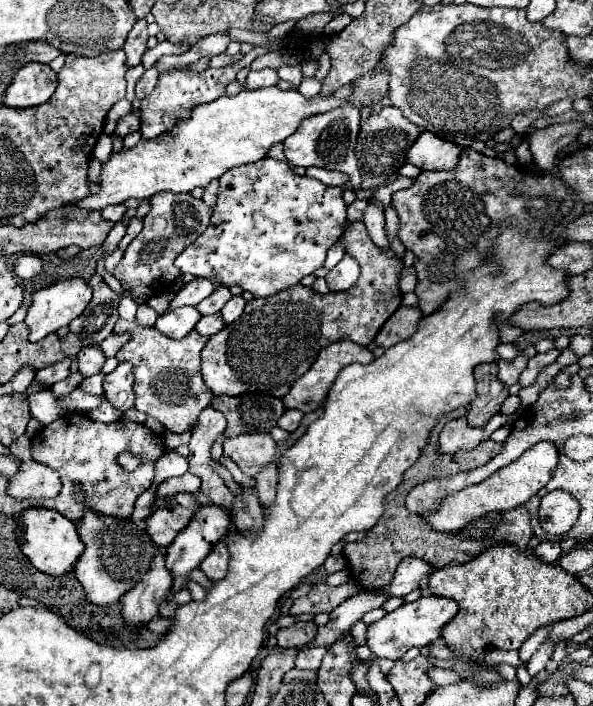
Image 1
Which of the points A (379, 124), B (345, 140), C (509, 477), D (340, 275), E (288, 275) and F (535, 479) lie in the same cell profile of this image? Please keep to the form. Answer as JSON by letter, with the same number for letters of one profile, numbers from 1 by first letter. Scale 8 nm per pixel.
{"A":1,"B":2,"C":3,"D":4,"E":5,"F":3}

